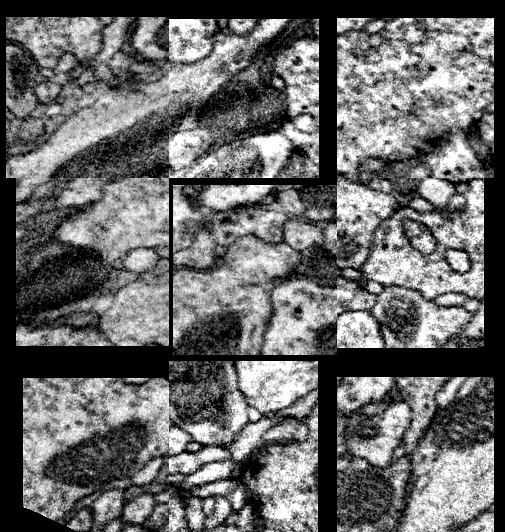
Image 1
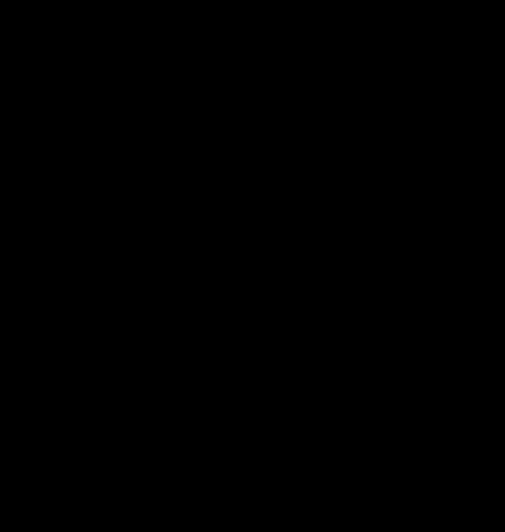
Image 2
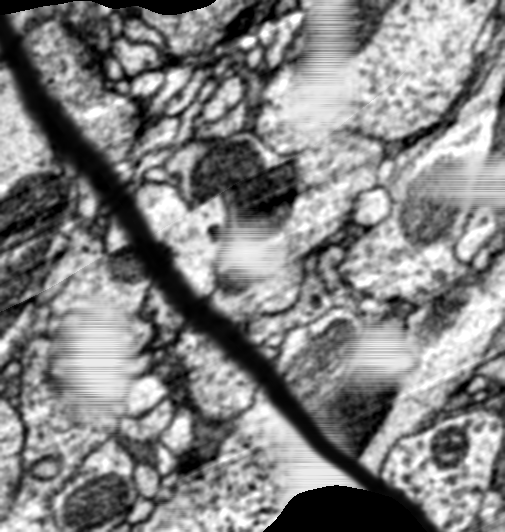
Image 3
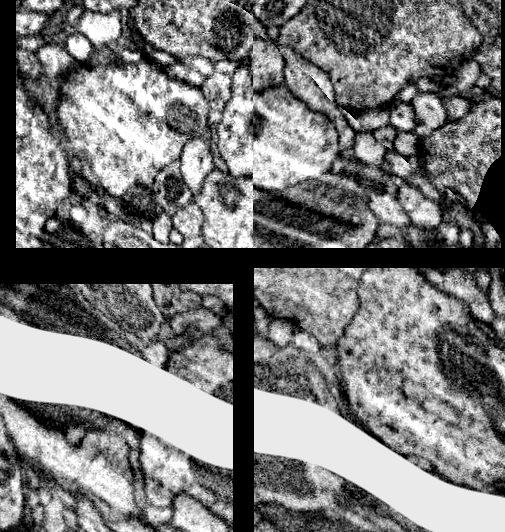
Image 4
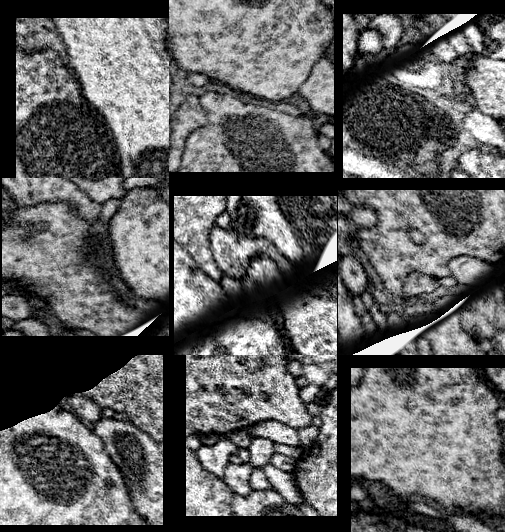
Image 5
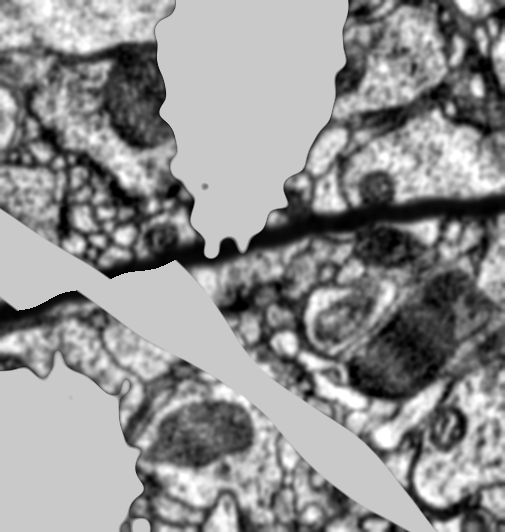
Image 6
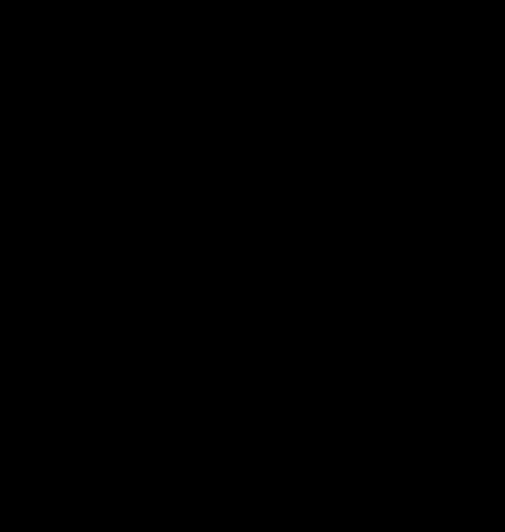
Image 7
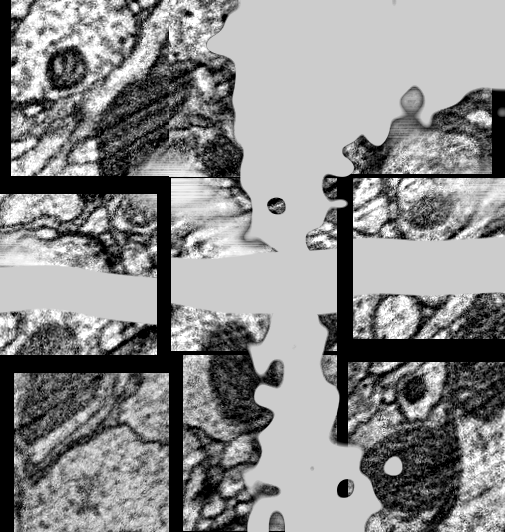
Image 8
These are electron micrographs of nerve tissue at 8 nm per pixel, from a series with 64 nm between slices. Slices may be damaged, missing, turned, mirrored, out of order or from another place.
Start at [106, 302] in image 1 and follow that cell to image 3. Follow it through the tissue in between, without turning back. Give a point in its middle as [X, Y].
[386, 169]

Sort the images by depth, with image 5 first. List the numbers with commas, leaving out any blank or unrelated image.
5, 6, 8, 4, 3, 1

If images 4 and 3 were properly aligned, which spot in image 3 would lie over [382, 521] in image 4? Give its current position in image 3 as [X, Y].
[500, 61]

